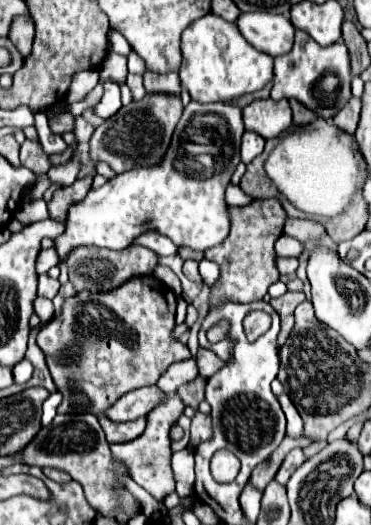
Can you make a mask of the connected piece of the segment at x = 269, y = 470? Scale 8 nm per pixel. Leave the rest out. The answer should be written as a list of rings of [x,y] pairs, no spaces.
[[[285,436],[285,440],[281,442],[281,446],[273,452],[273,456],[269,456],[269,460],[265,460],[263,464],[259,464],[253,474],[251,474],[251,484],[263,492],[265,486],[275,478],[275,474],[279,472],[281,464],[283,464],[283,458],[293,450],[293,448],[301,447],[305,448],[312,443],[312,440],[306,437],[301,437],[299,439],[289,438]]]

